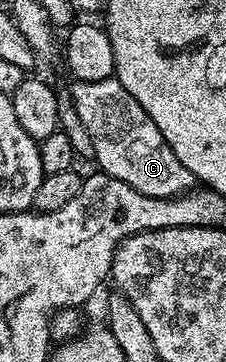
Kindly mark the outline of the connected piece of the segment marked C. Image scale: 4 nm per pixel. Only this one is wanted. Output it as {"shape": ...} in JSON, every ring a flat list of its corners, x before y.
{"shape":[[117,78,96,83,77,81,71,86,74,109,93,146,101,172,128,183,150,198,176,197,195,186,195,178,180,163,152,117]]}

